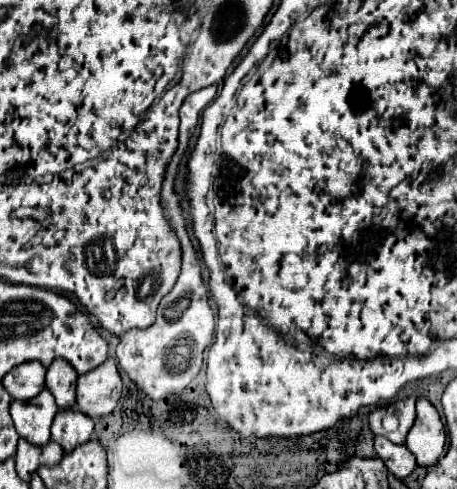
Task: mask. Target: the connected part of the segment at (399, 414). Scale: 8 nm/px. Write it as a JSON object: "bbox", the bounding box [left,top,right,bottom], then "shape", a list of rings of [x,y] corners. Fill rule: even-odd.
{"bbox":[370,396,416,444],"shape":[[[414,396],[404,400],[396,400],[382,408],[370,412],[370,430],[376,436],[384,436],[394,444],[404,444],[408,430],[414,424],[416,410],[414,410]]]}

